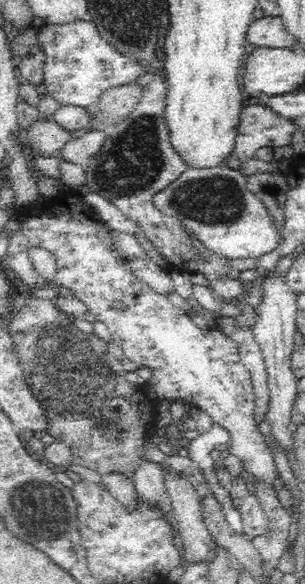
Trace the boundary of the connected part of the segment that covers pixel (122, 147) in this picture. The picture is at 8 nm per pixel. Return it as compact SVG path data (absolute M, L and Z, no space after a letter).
M156 72L137 78L143 87L143 96L121 123L110 126L97 154L87 162L86 185L114 204L125 218L134 222L152 242L159 254L175 271L204 274L211 282L231 277L239 280L241 271L229 265L229 257L213 253L197 239L179 217L168 215L155 206L156 195L167 189L189 167L170 143L165 124L166 82Z

